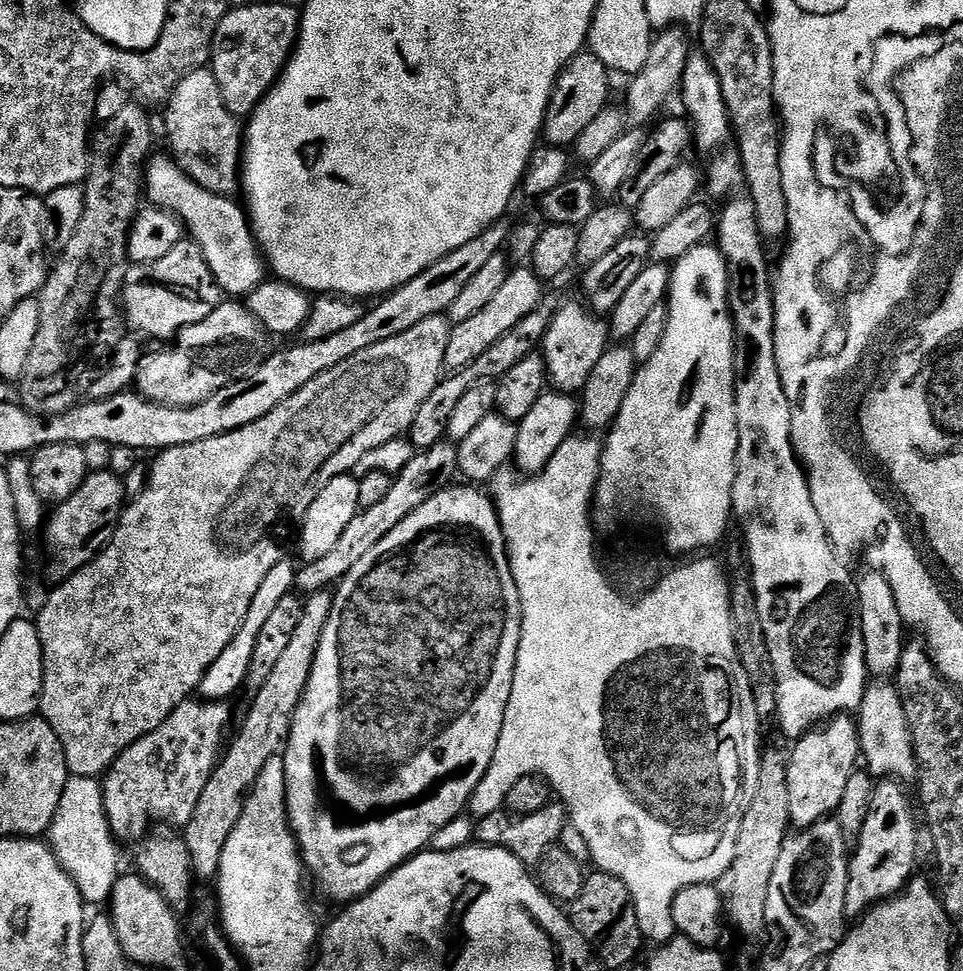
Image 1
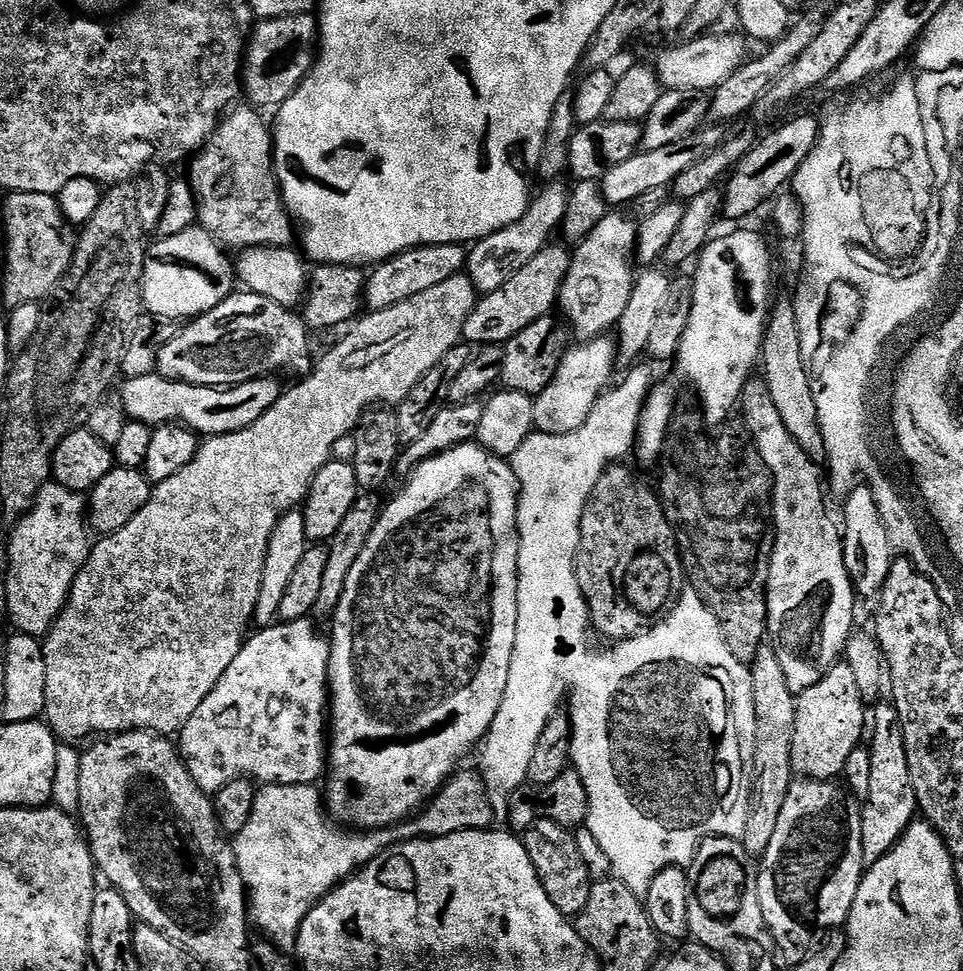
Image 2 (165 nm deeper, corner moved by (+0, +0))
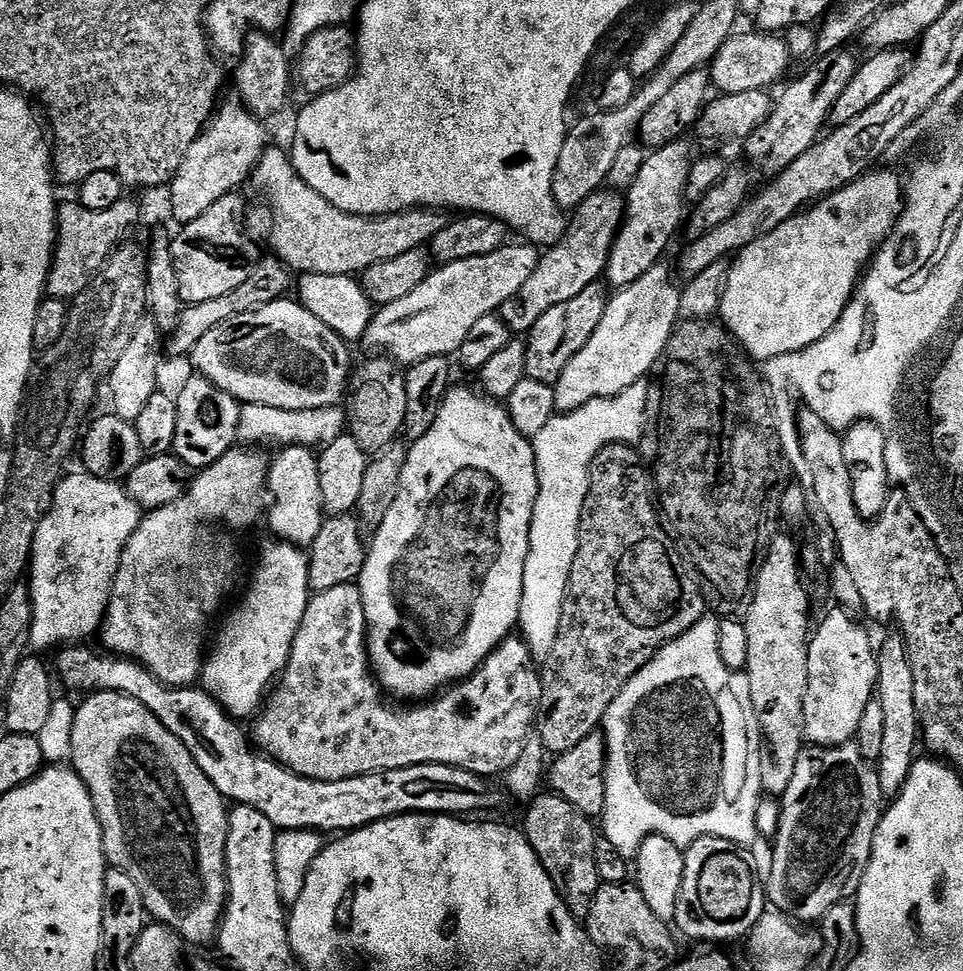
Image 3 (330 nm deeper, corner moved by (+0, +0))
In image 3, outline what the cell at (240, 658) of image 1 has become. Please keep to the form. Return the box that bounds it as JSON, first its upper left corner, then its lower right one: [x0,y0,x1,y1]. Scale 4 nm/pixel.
[266,446,326,550]

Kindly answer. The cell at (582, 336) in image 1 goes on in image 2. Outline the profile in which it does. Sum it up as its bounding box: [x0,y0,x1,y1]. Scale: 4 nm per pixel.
[559,211,638,342]

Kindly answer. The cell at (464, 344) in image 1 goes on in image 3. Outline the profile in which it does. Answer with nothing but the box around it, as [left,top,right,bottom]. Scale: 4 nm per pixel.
[498,190,625,333]

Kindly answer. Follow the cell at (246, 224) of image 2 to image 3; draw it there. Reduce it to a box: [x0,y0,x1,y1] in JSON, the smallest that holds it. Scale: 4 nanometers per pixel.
[246,147,449,277]

